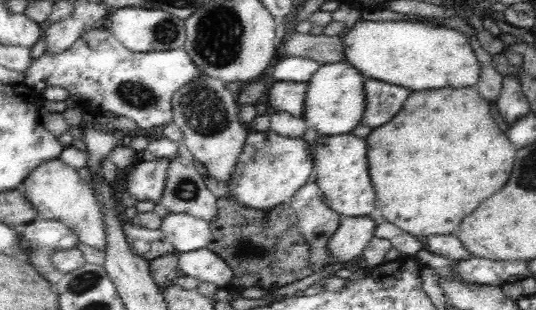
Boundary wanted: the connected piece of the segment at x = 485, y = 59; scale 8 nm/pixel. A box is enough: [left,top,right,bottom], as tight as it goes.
[468,36,503,103]

